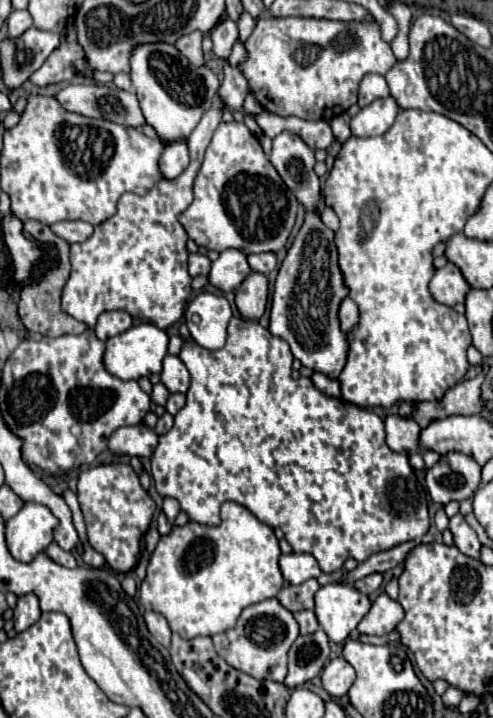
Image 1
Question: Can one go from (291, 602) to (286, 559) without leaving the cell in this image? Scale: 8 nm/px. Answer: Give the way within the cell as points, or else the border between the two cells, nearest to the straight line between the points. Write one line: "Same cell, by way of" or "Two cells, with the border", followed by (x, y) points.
Two cells, with the border (285, 583), (299, 585), (303, 582), (306, 582), (307, 580), (310, 580), (311, 578), (316, 578), (319, 580)

